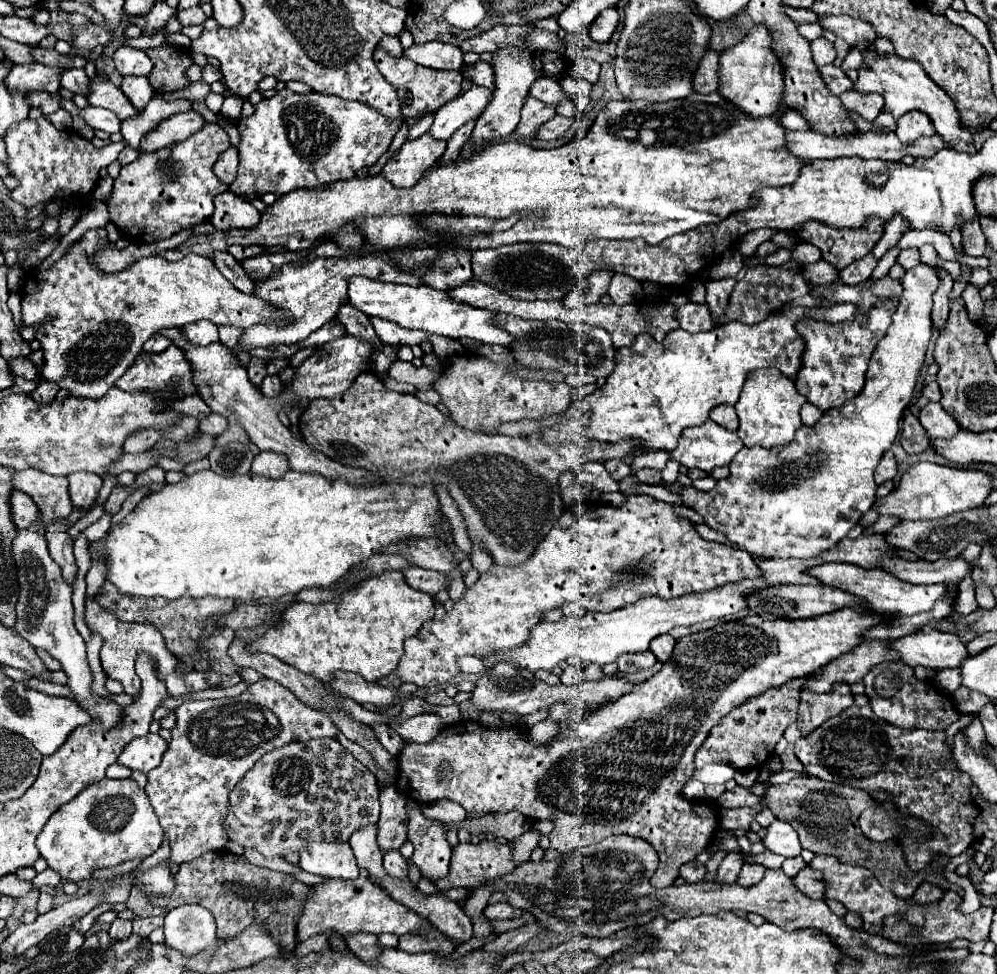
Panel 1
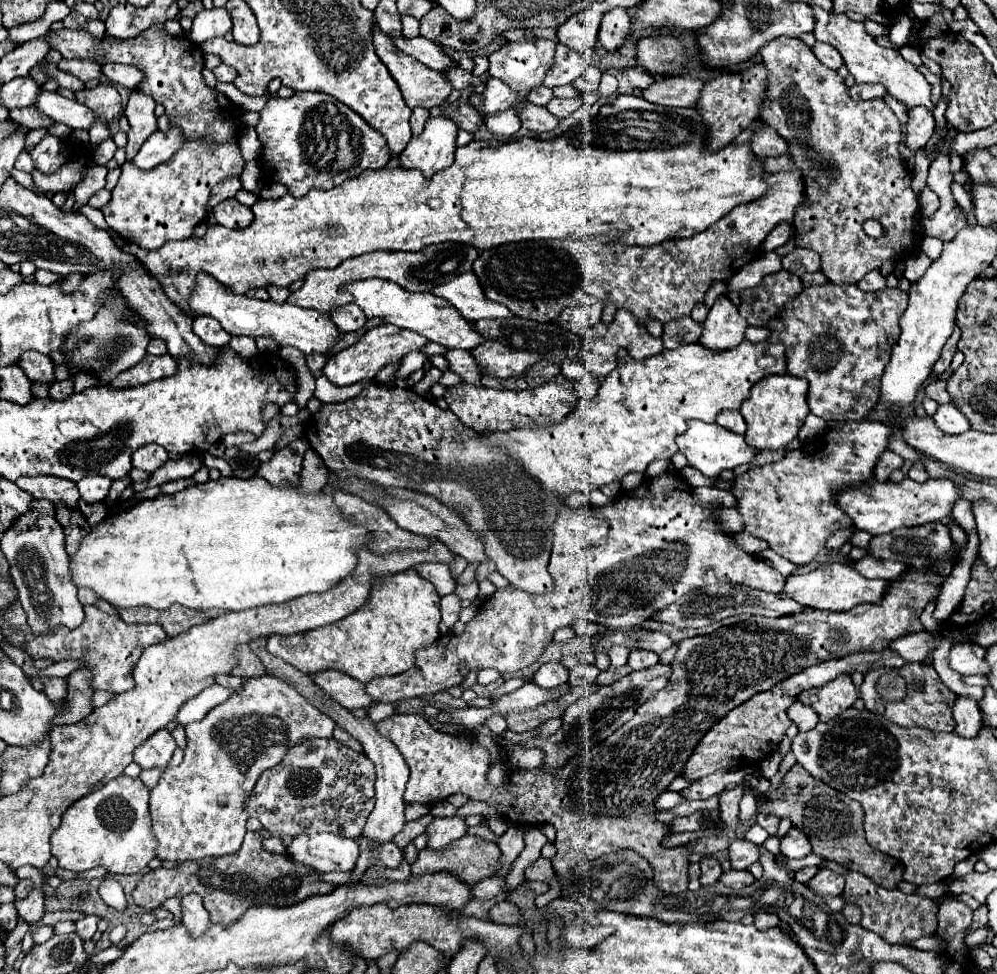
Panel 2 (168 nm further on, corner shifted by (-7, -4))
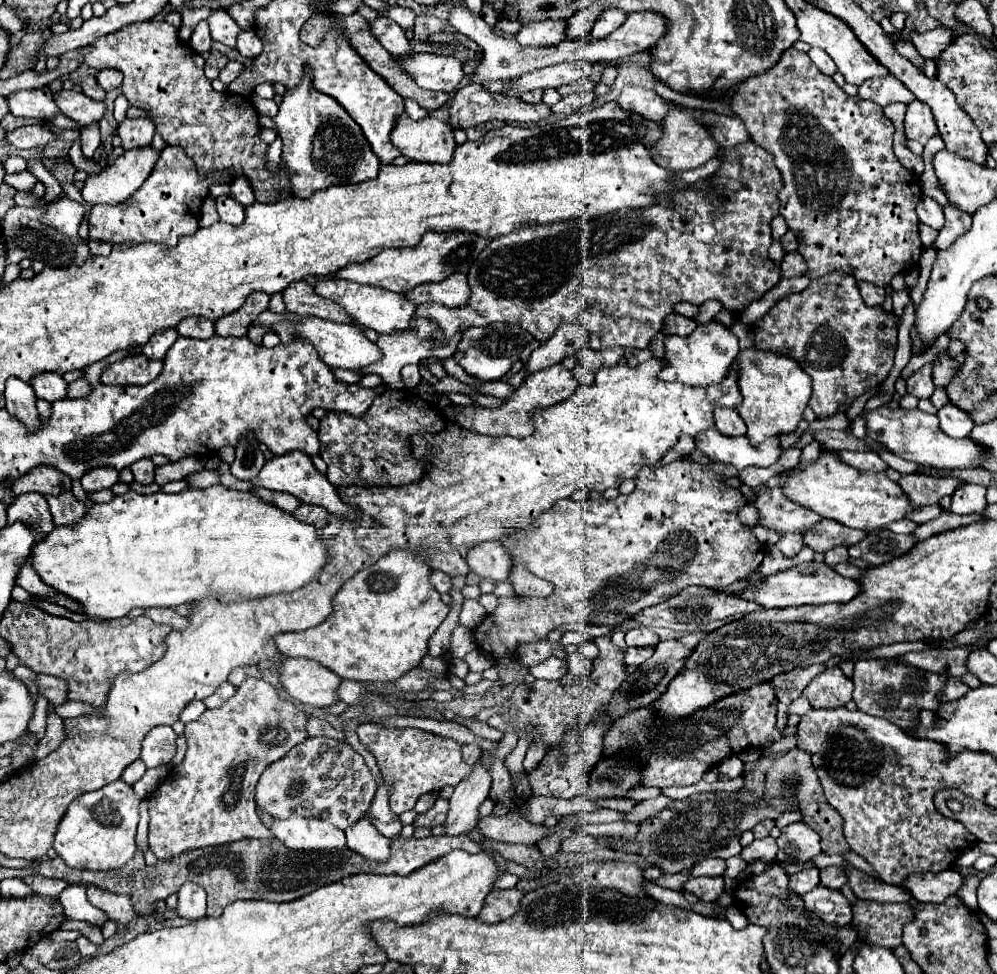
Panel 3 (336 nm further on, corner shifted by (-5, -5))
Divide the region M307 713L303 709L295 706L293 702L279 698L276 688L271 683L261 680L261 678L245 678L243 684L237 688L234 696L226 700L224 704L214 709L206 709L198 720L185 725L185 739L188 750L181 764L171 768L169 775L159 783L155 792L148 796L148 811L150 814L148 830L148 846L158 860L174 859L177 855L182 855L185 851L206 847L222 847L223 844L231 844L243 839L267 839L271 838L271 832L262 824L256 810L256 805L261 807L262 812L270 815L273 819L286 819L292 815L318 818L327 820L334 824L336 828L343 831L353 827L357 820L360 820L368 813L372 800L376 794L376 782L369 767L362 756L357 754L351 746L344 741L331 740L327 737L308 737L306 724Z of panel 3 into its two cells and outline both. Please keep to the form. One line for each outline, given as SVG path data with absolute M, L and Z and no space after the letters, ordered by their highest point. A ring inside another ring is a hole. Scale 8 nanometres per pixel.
M245 678L243 684L237 688L234 696L226 700L224 704L214 709L206 709L198 720L190 722L185 725L185 739L188 745L188 750L185 753L185 757L181 761L181 764L171 768L169 775L166 776L162 782L159 783L155 792L148 796L148 811L150 814L149 830L148 830L148 846L153 851L153 854L158 860L174 859L177 855L182 855L185 851L195 850L197 848L206 847L222 847L223 844L231 844L237 840L243 839L267 839L271 838L271 832L265 825L262 824L256 810L256 787L263 774L263 771L267 769L269 764L276 762L291 750L294 746L301 744L307 739L308 734L306 730L306 724L308 719L307 713L303 709L295 706L293 702L282 700L279 698L276 688L271 683L261 680L261 678Z
M307 737L283 756L267 766L259 777L255 801L262 812L273 819L286 819L292 815L327 820L343 831L353 827L368 813L376 794L376 782L362 756L344 741L327 737Z

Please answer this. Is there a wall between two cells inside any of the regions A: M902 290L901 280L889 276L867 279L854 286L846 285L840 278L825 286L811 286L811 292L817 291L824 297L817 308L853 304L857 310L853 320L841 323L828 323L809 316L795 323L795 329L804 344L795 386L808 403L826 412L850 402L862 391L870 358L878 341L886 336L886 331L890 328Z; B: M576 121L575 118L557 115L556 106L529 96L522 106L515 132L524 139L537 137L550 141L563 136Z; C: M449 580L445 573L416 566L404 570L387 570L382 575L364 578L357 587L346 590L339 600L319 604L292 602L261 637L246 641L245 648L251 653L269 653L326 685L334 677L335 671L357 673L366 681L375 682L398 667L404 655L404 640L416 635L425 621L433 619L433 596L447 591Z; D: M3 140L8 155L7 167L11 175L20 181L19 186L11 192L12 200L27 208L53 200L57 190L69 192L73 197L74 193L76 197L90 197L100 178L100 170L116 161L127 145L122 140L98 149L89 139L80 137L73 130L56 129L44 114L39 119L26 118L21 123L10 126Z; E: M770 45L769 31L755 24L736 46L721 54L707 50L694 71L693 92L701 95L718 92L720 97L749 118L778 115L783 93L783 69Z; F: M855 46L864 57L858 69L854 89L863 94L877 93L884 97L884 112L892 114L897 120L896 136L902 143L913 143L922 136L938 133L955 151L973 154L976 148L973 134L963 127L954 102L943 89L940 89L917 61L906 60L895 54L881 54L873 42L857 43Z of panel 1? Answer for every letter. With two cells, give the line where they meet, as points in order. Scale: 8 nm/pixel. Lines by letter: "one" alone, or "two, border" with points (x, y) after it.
A: one
B: two, border (556, 115), (543, 122), (536, 129), (535, 134), (537, 136)
C: two, border (402, 570), (401, 573), (411, 586), (423, 590), (432, 596)
D: one
E: two, border (719, 54), (716, 71), (717, 91)
F: two, border (896, 119), (910, 109), (921, 110), (931, 120), (936, 132)

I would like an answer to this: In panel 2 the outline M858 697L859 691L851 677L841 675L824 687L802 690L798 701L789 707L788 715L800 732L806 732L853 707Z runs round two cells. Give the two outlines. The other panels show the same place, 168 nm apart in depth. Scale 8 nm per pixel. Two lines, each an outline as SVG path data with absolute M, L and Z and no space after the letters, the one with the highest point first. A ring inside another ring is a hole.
M841 675L824 687L802 690L798 694L798 701L812 707L820 722L827 722L853 707L858 697L859 691L853 686L851 677Z
M797 701L788 709L788 715L800 732L806 732L814 729L820 723L817 712L809 705Z

